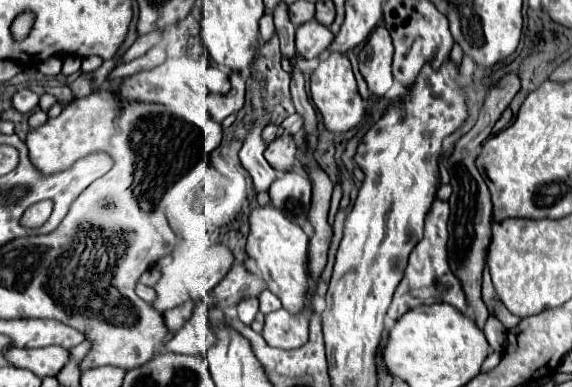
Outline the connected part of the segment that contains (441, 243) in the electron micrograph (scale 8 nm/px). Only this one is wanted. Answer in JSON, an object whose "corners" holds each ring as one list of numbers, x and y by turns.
{"corners":[[435,199,429,213,427,213,427,217,425,217,425,237,413,247,413,251,409,255,409,265,405,269,405,275,403,275,401,283,397,285,397,291,393,295,393,303,387,311,389,319,399,321,413,307,433,305,433,303,441,303,441,301,455,305,459,311,467,309,467,299,465,299,461,281,453,275,453,271,449,267,447,221,449,221,449,203]]}

